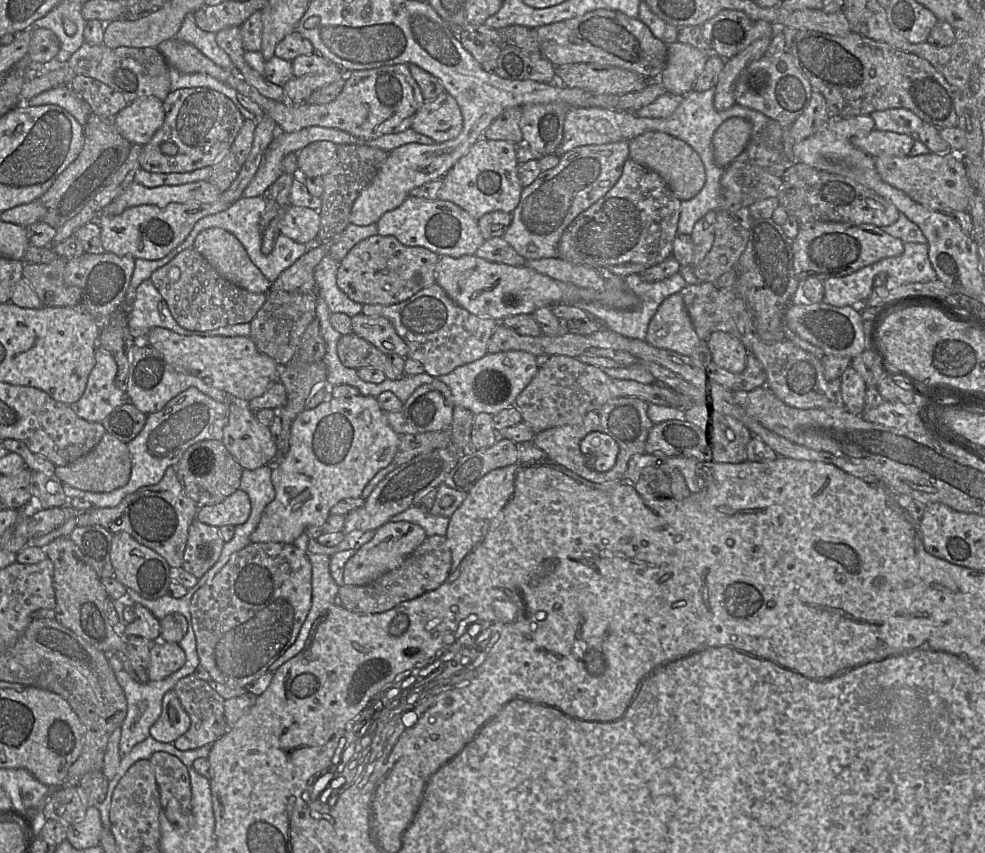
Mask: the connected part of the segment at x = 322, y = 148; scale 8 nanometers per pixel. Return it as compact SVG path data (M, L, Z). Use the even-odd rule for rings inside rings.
M330 141L313 142L297 153L301 177L323 177L335 166L337 146Z

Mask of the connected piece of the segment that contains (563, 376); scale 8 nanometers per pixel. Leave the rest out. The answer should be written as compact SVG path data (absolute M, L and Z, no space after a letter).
M553 355L549 356L546 363L538 368L535 377L516 398L515 406L521 413L522 421L537 434L553 427L580 421L587 413L602 408L615 397L613 379L604 373L601 368L584 364L576 357Z

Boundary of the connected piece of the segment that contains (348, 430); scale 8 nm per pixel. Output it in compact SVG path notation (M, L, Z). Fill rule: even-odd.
M360 394L354 397L328 398L313 409L305 409L291 423L287 453L284 456L278 457L278 461L272 466L271 481L275 489L275 498L265 507L257 527L250 535L250 542L293 543L308 527L322 525L330 516L331 508L339 501L346 498L361 497L365 486L376 473L393 461L398 446L399 435L389 426L384 411L379 406L376 397Z

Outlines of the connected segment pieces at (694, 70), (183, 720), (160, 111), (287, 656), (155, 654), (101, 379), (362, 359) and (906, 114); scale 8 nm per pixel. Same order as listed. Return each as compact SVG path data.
M671 43L667 46L666 63L659 81L667 92L686 95L693 89L708 58L709 54L689 44Z
M174 690L165 693L159 718L150 728L150 736L164 743L173 743L190 727L190 717Z
M144 96L127 104L114 117L119 133L131 144L146 145L165 121L163 101Z
M307 553L312 565L312 601L311 609L304 621L296 641L276 659L268 668L275 672L281 665L296 656L305 646L315 620L329 608L338 603L338 584L330 573L330 556Z
M156 641L151 645L150 662L147 668L149 680L162 680L177 670L186 661L185 652L176 642Z
M97 348L92 369L83 396L71 408L75 414L93 423L102 421L117 407L129 402L124 389L115 384L117 364L113 356Z
M354 333L341 335L337 344L337 354L340 362L348 368L378 368L390 380L397 380L405 375L393 368L387 355Z
M907 109L875 111L869 116L874 120L875 129L878 131L889 131L912 136L916 136L916 133L924 123Z

